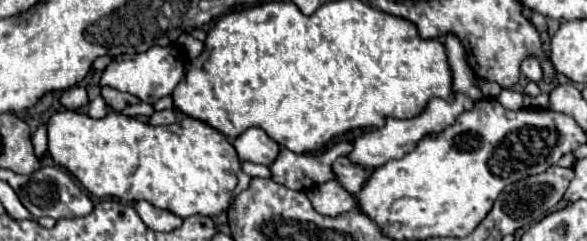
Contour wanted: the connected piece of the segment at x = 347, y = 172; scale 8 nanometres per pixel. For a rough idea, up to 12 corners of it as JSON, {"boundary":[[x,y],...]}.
{"boundary":[[348,156],[334,162],[336,180],[350,194],[358,194],[370,180],[372,168],[350,164]]}

